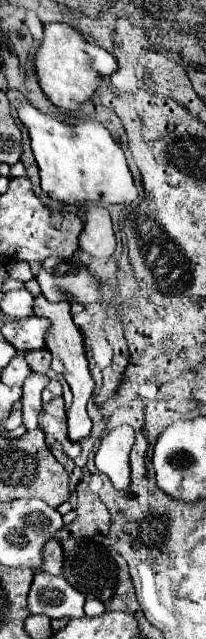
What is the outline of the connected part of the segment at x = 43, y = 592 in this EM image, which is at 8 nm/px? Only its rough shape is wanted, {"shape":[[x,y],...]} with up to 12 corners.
{"shape":[[36,571],[28,613],[80,619],[84,595],[64,577]]}

